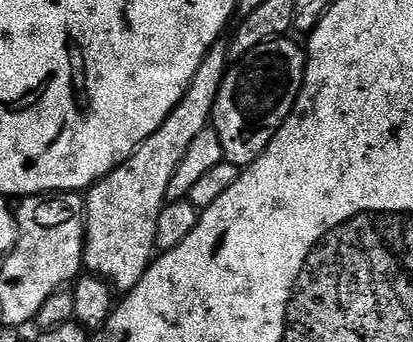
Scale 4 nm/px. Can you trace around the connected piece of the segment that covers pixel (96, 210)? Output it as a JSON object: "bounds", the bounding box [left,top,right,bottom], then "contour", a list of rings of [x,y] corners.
{"bounds":[82,43,226,295],"contour":[[[219,43],[200,63],[192,83],[180,103],[164,119],[164,123],[137,151],[85,194],[86,250],[82,252],[85,272],[110,282],[119,294],[125,295],[140,283],[156,257],[156,219],[167,204],[166,192],[176,167],[188,155],[192,139],[211,124],[216,99],[226,78],[225,44]]]}

